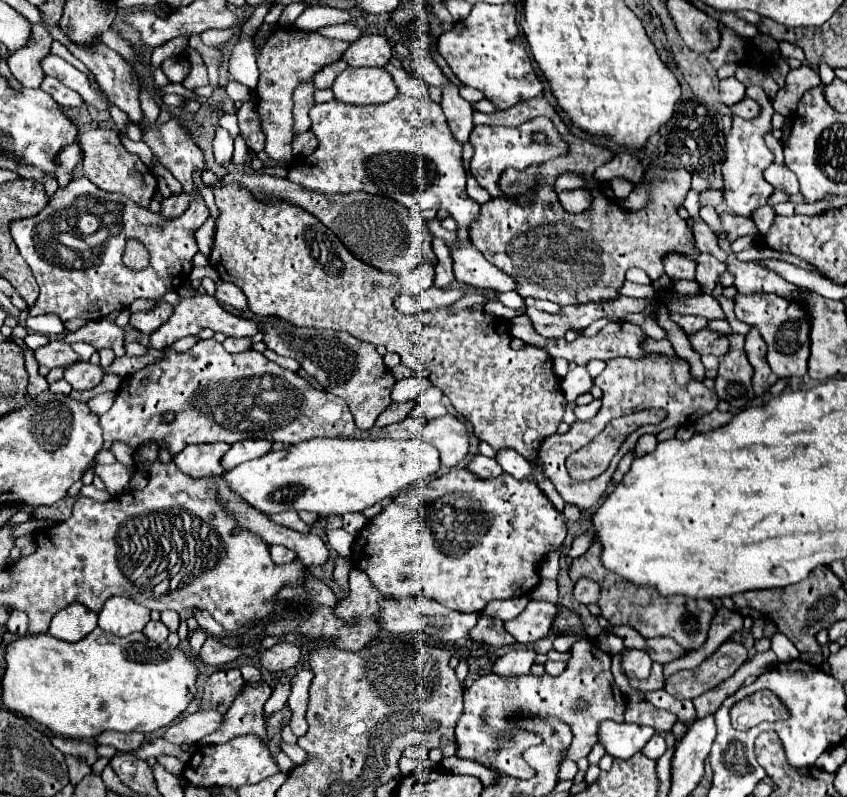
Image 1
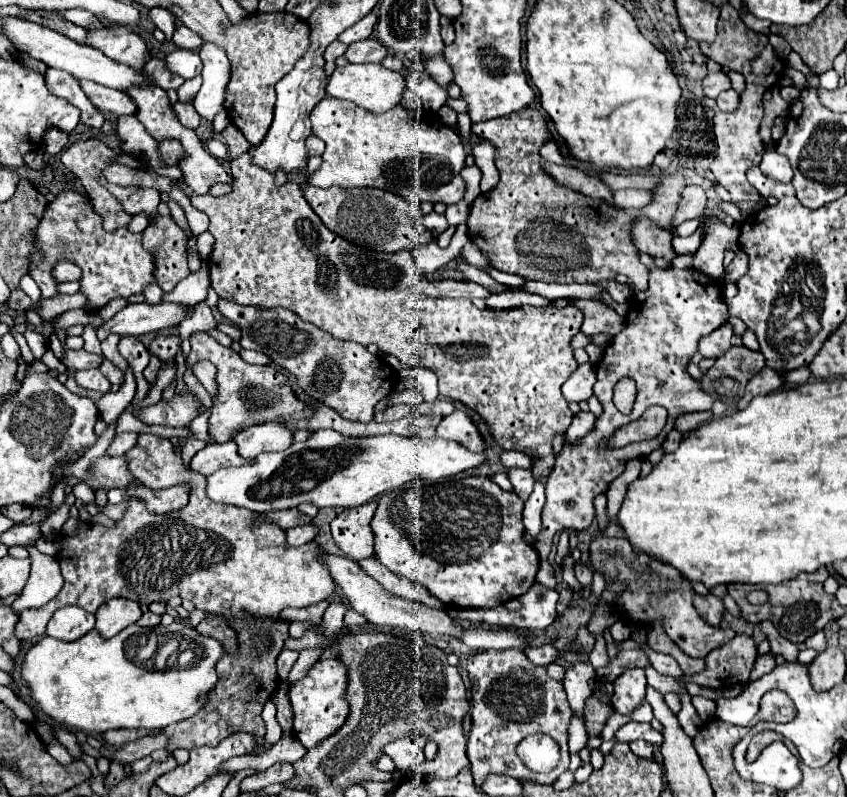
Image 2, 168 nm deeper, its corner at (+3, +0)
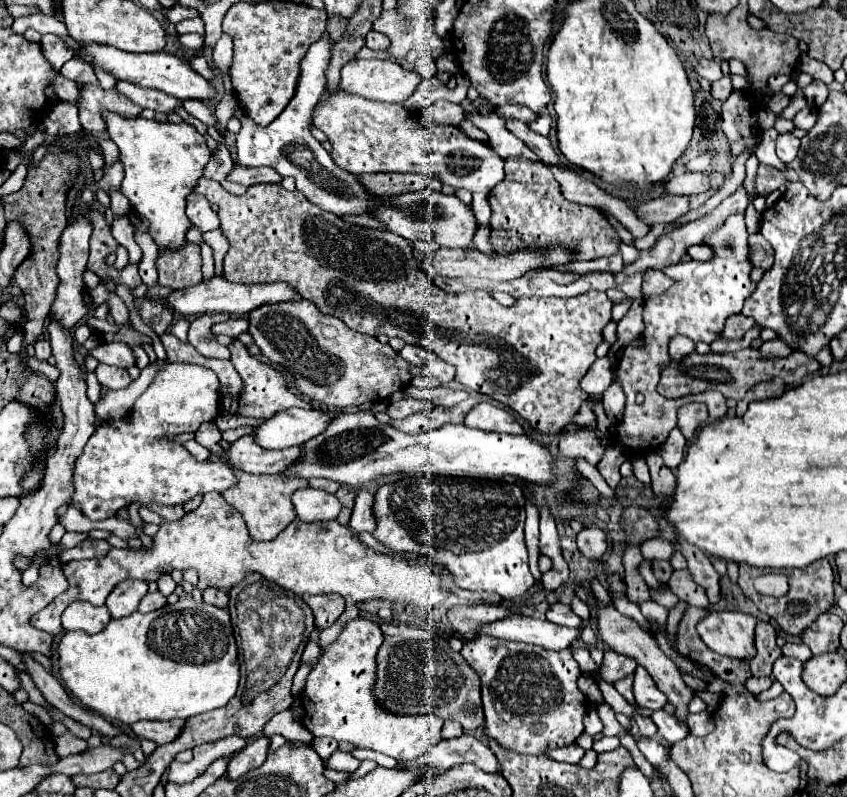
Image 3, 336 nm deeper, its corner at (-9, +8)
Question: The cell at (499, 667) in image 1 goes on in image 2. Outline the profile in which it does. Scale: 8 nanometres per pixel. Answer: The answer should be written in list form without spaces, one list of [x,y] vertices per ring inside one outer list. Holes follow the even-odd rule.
[[[540,645],[540,647],[532,647],[526,651],[526,655],[530,655],[530,659],[536,665],[550,665],[554,661],[560,659],[560,651],[554,645]]]

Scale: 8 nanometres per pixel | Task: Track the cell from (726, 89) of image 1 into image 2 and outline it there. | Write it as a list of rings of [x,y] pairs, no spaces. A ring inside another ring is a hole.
[[[708,73],[704,79],[702,79],[702,89],[704,89],[704,95],[706,97],[712,97],[716,99],[722,91],[730,89],[730,79],[726,73]]]

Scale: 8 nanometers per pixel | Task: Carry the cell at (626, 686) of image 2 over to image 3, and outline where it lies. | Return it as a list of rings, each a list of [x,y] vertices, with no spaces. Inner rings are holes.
[[[636,667],[634,671],[634,699],[638,707],[652,711],[658,711],[666,705],[666,697],[658,691],[654,679],[644,667]]]

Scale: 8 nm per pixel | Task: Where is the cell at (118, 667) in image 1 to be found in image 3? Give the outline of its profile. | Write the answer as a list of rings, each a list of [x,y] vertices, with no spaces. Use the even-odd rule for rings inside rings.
[[[190,595],[180,597],[176,605],[166,605],[146,615],[136,611],[134,615],[112,619],[106,629],[96,635],[66,631],[58,645],[58,665],[62,683],[72,697],[76,697],[86,709],[126,725],[142,719],[188,719],[226,707],[236,695],[240,679],[236,641],[228,611],[208,603],[196,603]]]

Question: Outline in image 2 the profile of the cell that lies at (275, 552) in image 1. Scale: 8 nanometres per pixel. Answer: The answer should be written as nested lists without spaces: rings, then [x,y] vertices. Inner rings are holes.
[[[314,523],[298,525],[298,527],[292,527],[286,531],[286,539],[288,539],[290,547],[300,547],[300,545],[312,541],[316,535],[318,535],[318,527]]]

